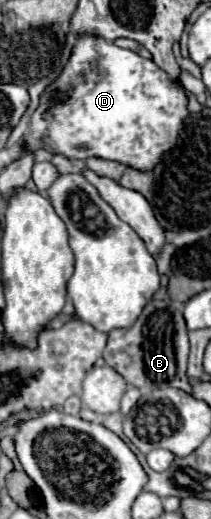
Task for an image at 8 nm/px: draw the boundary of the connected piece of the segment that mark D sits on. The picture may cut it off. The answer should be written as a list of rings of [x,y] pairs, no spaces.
[[[84,35],[78,37],[62,75],[42,93],[40,107],[30,119],[30,131],[22,139],[30,139],[30,147],[34,147],[34,151],[40,149],[42,141],[48,151],[62,153],[70,159],[102,157],[120,161],[128,167],[138,167],[140,171],[150,171],[158,159],[174,147],[174,139],[178,137],[178,131],[182,131],[182,123],[188,115],[186,103],[188,99],[184,89],[178,87],[176,81],[168,79],[152,59],[144,59],[130,49],[116,47],[102,37]]]

